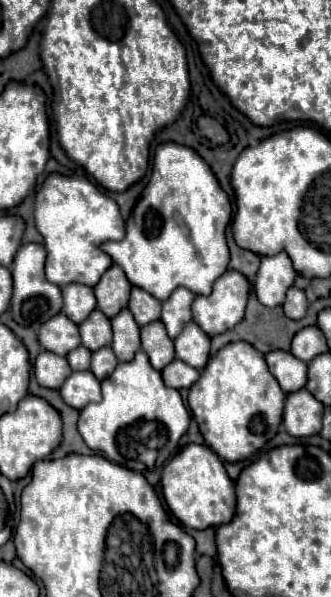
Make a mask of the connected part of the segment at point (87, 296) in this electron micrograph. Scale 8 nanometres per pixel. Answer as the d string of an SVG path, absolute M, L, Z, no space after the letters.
M66 284L62 288L64 294L64 314L70 316L76 324L86 320L86 316L96 308L96 296L94 290L86 284Z

